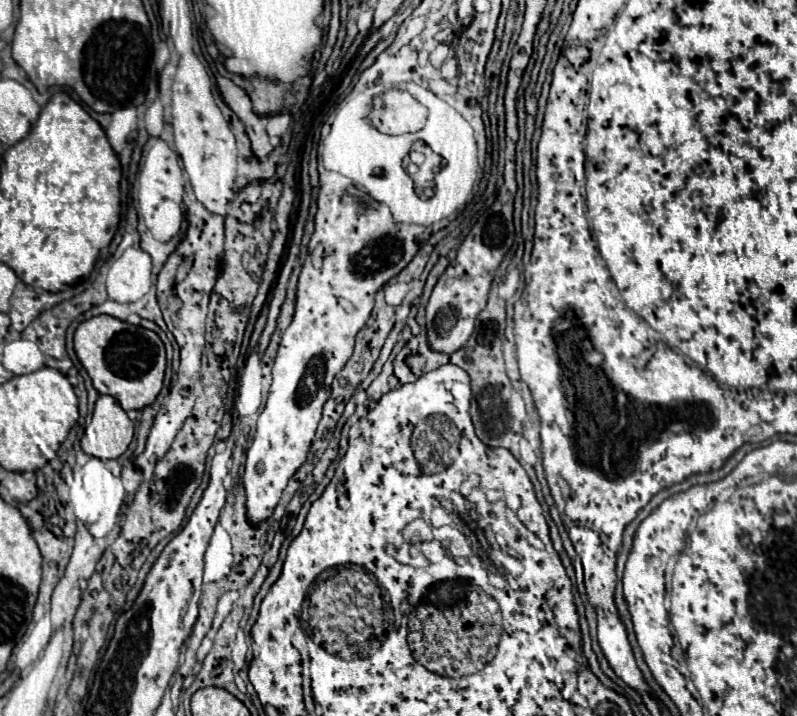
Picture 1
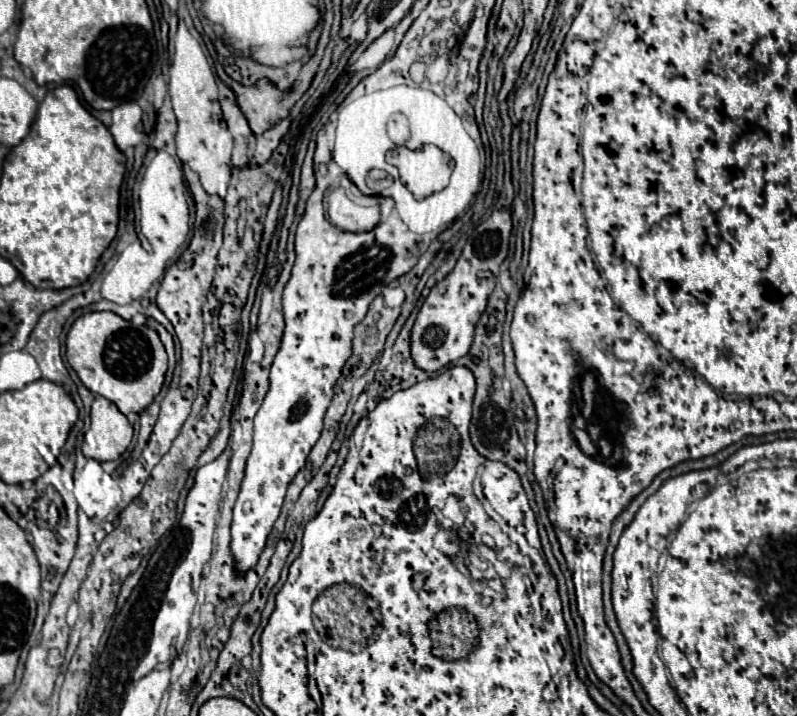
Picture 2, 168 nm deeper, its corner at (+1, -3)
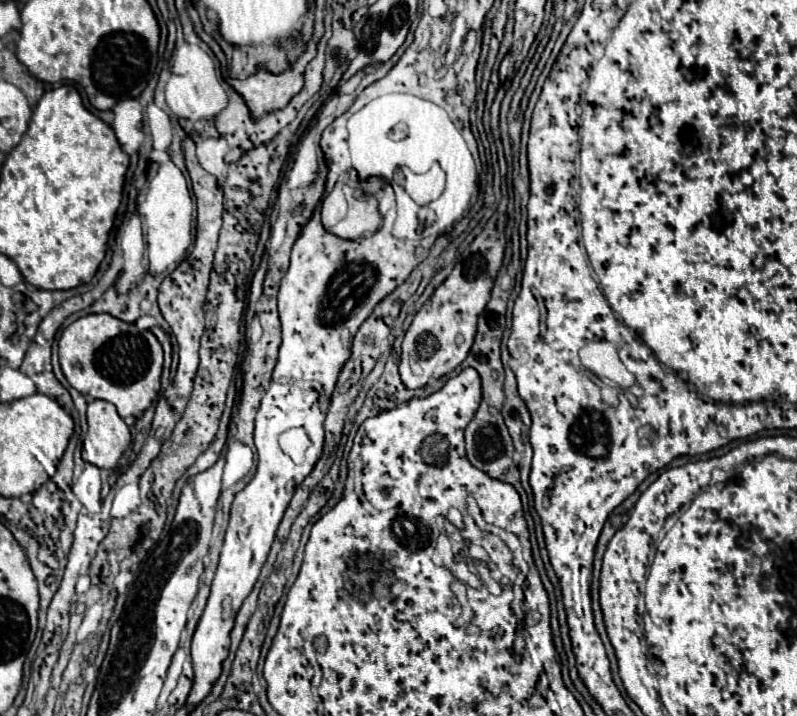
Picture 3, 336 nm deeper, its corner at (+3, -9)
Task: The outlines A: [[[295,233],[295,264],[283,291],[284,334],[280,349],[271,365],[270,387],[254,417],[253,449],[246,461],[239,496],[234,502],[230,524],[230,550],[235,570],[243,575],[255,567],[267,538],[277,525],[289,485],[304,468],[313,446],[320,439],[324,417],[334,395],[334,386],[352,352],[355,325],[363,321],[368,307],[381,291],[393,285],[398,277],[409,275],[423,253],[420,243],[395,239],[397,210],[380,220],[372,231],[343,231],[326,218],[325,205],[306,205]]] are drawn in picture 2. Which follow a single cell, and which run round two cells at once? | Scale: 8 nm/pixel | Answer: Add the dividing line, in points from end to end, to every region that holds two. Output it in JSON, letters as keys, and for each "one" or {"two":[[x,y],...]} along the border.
{"A":"one"}

